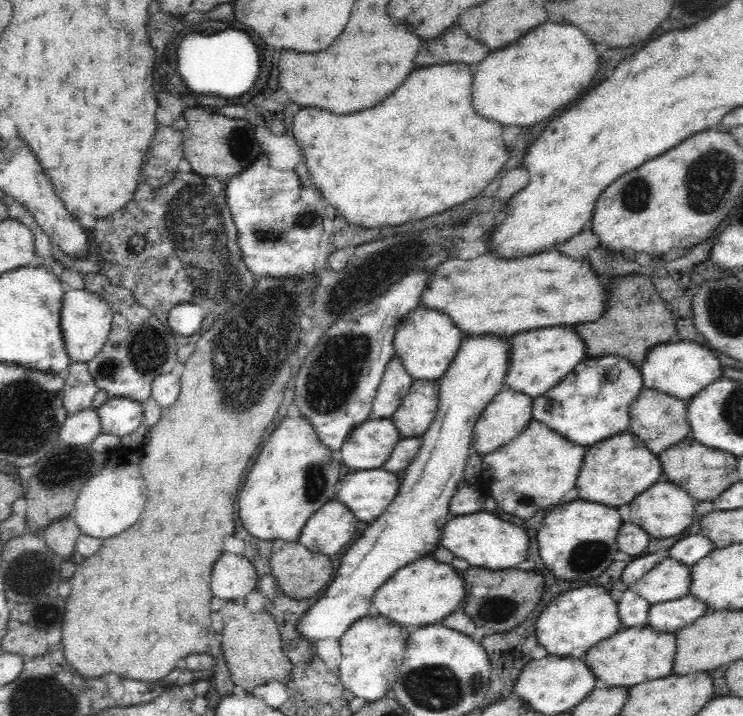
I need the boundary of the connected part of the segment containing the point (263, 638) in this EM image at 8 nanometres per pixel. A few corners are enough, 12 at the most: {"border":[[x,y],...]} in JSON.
{"border":[[218,610],[235,686],[289,685],[290,659],[267,610]]}

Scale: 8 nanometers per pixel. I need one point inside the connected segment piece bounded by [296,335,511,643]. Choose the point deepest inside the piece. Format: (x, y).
(409, 529)

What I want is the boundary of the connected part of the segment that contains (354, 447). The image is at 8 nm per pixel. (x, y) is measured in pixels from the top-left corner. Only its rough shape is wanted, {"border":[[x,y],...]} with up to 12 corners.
{"border":[[391,418],[368,419],[346,436],[342,461],[381,468],[401,439]]}

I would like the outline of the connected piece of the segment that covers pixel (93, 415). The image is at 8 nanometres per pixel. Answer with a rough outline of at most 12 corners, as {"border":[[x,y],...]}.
{"border":[[92,409],[67,415],[60,441],[86,446],[102,433]]}

